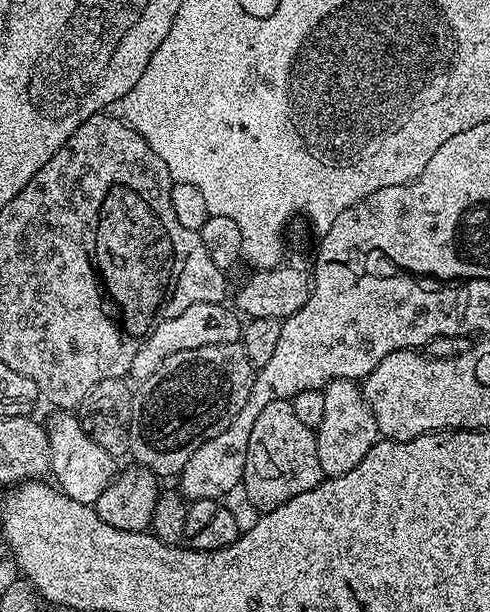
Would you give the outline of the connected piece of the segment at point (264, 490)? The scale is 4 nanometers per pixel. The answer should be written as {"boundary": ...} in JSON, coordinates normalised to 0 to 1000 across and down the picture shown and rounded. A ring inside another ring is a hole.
{"boundary":[[[563,654],[537,668],[537,676],[512,701],[512,722],[504,722],[498,815],[527,833],[565,830],[578,820],[635,801],[659,783],[645,742],[641,701],[618,696],[588,654]]]}

